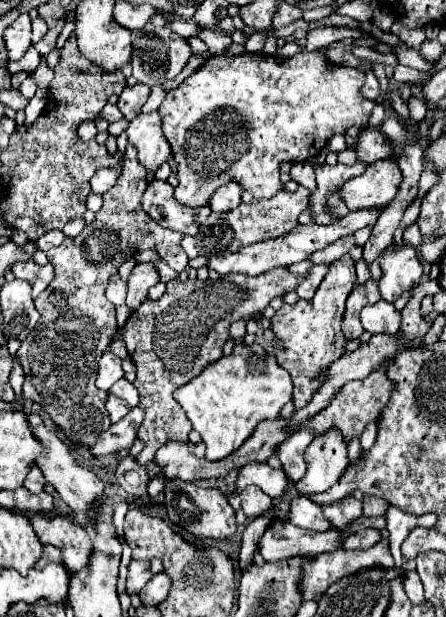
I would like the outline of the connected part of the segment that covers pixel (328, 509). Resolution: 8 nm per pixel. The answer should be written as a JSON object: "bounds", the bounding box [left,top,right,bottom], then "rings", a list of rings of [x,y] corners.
{"bounds":[322,497,362,525],"rings":[[[346,497],[342,501],[322,505],[322,513],[328,521],[332,521],[332,525],[348,525],[348,521],[362,515],[362,501],[354,497]]]}

